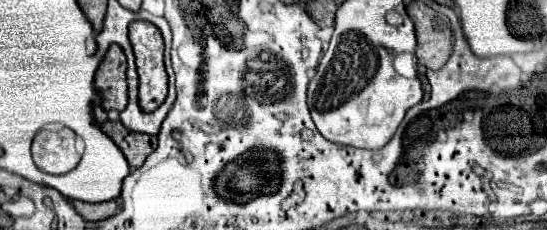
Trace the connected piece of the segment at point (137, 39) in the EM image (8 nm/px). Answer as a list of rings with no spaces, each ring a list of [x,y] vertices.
[[[133,22],[129,40],[139,74],[139,108],[157,110],[167,98],[167,72],[163,66],[163,38],[159,28],[149,22]]]

